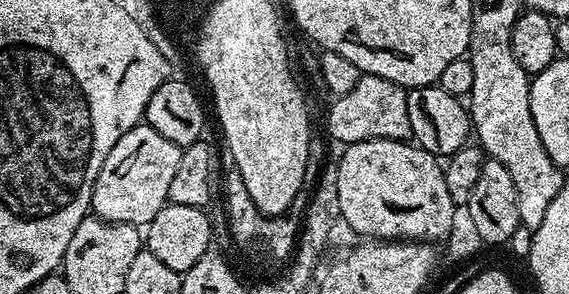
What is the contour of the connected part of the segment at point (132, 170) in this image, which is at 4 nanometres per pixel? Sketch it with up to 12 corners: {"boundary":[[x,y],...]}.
{"boundary":[[147,123],[98,171],[91,212],[147,226],[169,204],[181,146]]}

